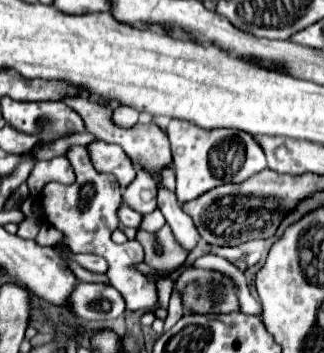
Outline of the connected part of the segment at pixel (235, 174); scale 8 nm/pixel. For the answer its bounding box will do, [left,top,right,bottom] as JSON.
[168,119,266,205]

